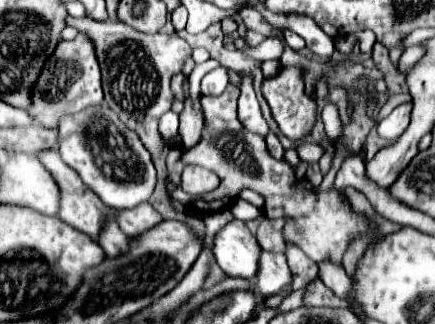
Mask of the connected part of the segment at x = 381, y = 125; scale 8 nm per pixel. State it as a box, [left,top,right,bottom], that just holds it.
[376,103,412,141]

